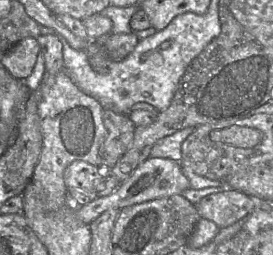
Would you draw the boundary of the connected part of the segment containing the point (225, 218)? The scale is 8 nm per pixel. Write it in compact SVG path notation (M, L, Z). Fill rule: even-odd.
M229 188L205 196L195 207L201 218L213 221L221 229L244 220L257 208L257 201L241 191Z

